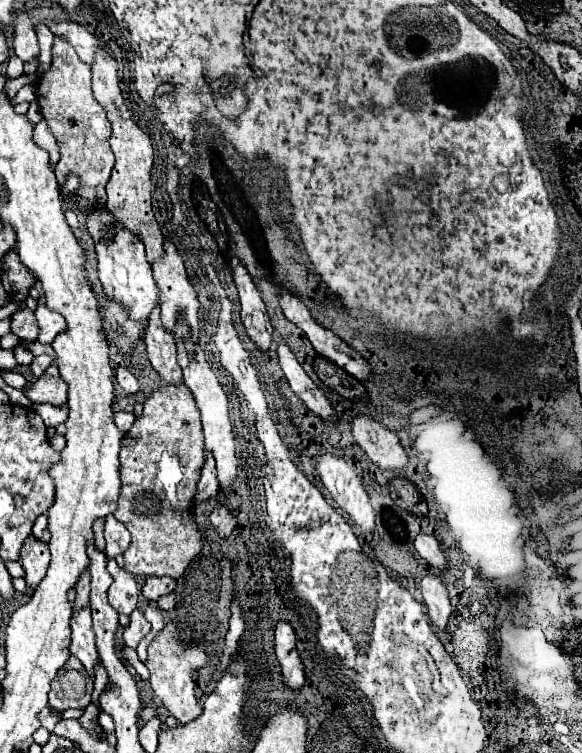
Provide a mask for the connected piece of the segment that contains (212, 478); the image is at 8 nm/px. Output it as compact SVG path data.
M210 450L204 452L204 466L202 466L202 478L198 482L198 492L194 502L204 502L210 496L214 496L218 492L218 478L216 478L216 468L214 468L214 458L210 454Z

